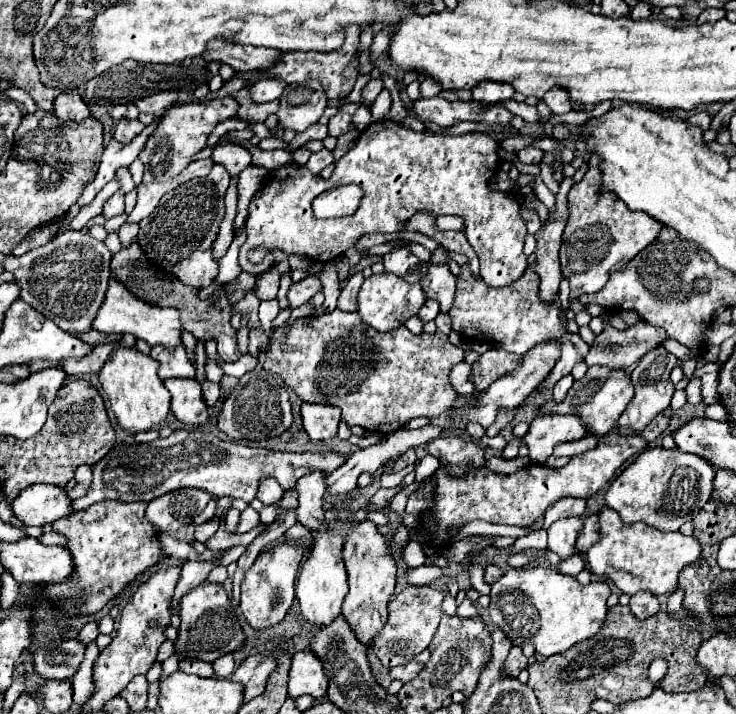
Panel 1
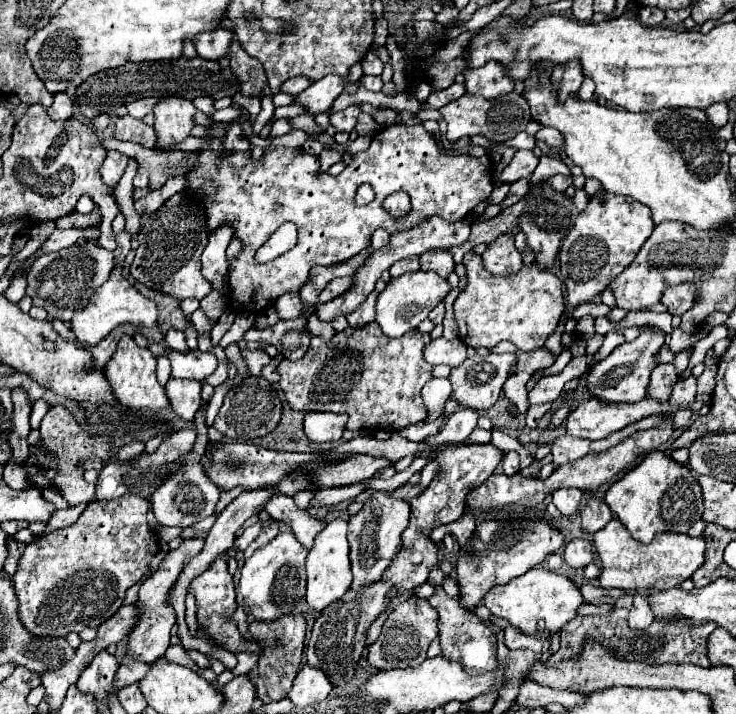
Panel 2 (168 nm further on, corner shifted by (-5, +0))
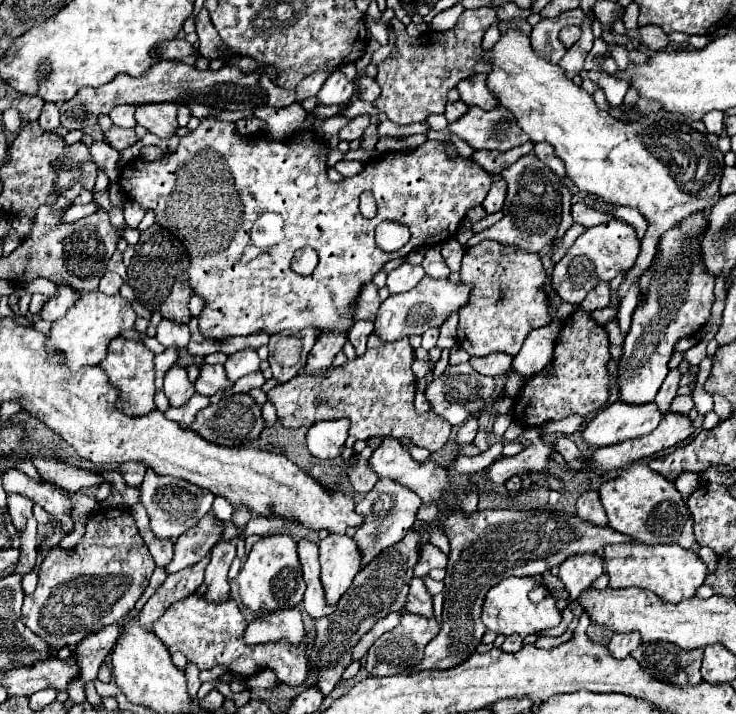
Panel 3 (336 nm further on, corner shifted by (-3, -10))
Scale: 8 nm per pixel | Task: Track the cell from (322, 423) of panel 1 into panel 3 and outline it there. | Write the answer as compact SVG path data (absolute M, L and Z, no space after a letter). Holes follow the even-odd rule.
M349 419L315 423L307 433L309 453L317 459L335 459L345 449L345 439L349 431Z

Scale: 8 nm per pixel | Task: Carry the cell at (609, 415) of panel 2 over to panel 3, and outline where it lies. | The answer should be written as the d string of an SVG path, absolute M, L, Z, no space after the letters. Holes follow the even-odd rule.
M617 401L605 409L601 409L583 429L583 437L589 445L607 447L621 443L625 439L637 439L653 429L657 429L663 419L661 411L655 403L633 405L625 401Z

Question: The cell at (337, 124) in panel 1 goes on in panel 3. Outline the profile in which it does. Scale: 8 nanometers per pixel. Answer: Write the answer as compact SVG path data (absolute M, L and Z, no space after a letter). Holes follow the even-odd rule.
M359 115L359 117L351 119L351 121L349 121L349 125L347 125L345 129L341 129L339 137L341 137L341 139L345 139L345 141L359 139L367 127L369 127L369 115Z

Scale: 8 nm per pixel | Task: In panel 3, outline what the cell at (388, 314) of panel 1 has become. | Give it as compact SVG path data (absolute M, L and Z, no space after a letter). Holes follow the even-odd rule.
M423 277L415 289L411 289L407 293L399 293L399 295L389 295L389 299L385 299L381 303L381 309L375 319L375 331L383 341L395 341L395 339L411 337L411 335L423 335L429 327L441 327L443 321L451 313L465 307L469 301L469 293L471 293L469 283L463 283L463 281L453 283L449 279Z

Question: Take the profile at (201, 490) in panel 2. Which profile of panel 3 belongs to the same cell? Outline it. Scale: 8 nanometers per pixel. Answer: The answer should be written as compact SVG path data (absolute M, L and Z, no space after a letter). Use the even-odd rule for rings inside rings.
M153 471L145 473L145 479L139 485L139 497L141 497L141 505L149 513L151 531L155 533L155 537L171 539L171 541L177 539L183 531L191 529L203 517L203 513L207 513L211 509L213 499L215 499L215 495L211 495L211 491L203 491L201 487L195 487L193 483L187 483L183 479L155 475Z

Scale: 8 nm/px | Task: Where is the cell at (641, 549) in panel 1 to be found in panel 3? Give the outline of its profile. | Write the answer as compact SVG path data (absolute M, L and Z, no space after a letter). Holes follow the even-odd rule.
M625 543L611 545L603 549L605 569L611 577L611 587L643 587L659 595L667 603L679 603L691 599L695 591L703 585L707 577L707 567L697 553L685 551L679 545L643 545L643 543Z

